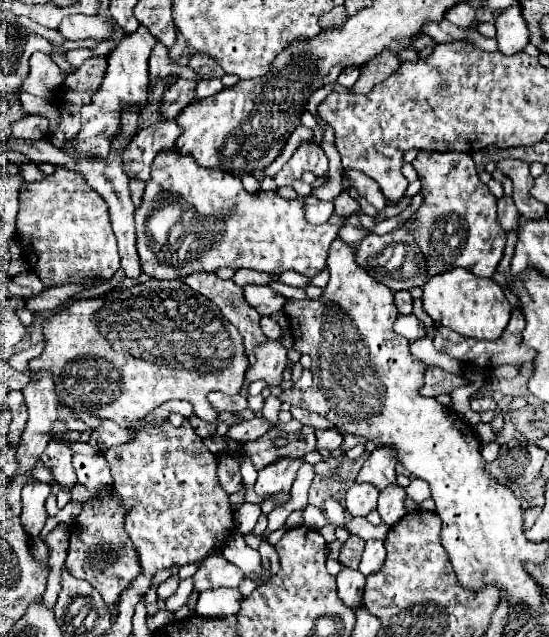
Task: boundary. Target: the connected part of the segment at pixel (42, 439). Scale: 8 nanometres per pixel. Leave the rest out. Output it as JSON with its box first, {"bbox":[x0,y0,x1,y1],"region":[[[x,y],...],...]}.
{"bbox":[16,372,58,474],"region":[[[36,372],[36,376],[38,382],[30,382],[22,390],[28,406],[28,422],[16,450],[16,460],[20,464],[18,474],[26,474],[36,466],[36,458],[46,450],[52,438],[52,424],[58,418],[58,396],[50,374]]]}

